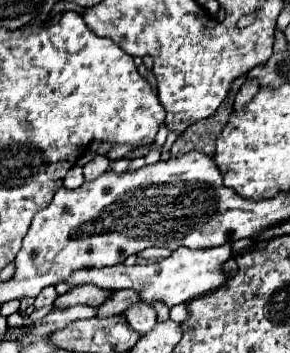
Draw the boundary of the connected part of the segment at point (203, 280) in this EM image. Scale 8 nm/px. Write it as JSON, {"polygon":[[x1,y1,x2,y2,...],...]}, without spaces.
{"polygon":[[227,242,223,246,215,246,215,248,201,248,201,250,191,250,191,248,181,246,169,258,163,258,161,262,153,262,153,264,135,264,135,266,117,264,117,266,109,266,109,268,99,268,99,270,75,272,75,276,71,276,71,280,57,284,55,290,57,290,57,294,65,294,71,288,81,286,81,284,95,284,105,290,131,288,141,294,143,302,149,304,153,300,161,300,171,308,175,304,189,302,205,292,219,288,227,280,221,274,221,266,225,260,231,258,231,250,233,250,231,242]]}

